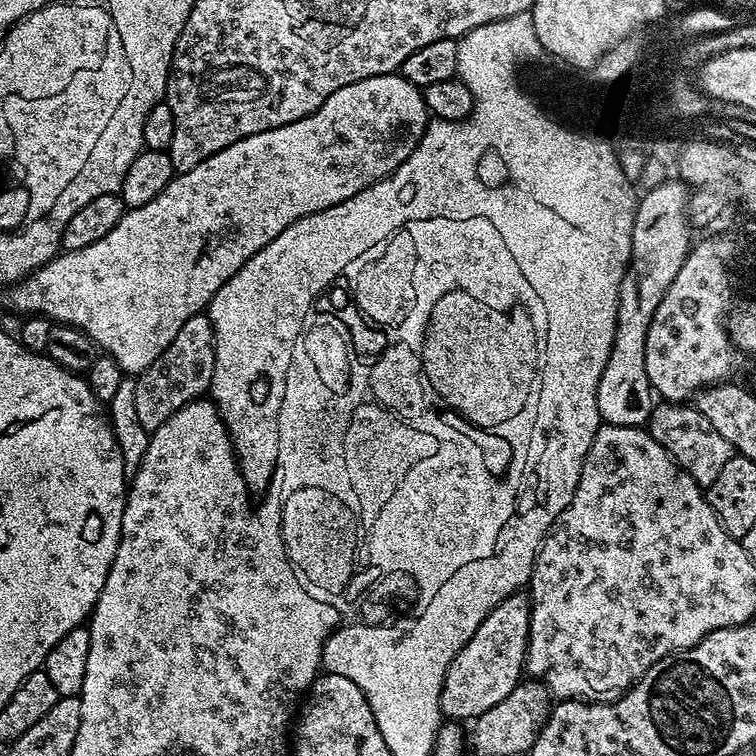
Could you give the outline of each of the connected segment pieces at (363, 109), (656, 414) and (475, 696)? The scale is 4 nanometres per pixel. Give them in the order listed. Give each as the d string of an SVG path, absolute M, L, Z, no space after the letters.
M387 72L381 76L371 76L362 78L358 82L350 82L350 86L342 86L342 90L334 90L334 94L326 98L326 102L319 110L311 112L306 118L242 138L226 146L226 150L218 150L218 154L198 162L198 166L194 166L190 171L173 175L172 181L168 183L166 190L162 190L162 194L158 194L158 198L146 202L146 206L128 208L118 222L118 226L114 226L114 230L110 230L106 238L98 238L98 242L90 242L90 246L82 246L82 250L61 251L50 262L46 262L38 270L34 270L18 283L11 285L6 292L8 304L16 312L47 316L55 323L81 328L101 353L112 356L114 362L118 362L118 366L124 373L146 372L148 367L164 353L166 346L174 342L174 334L182 330L186 318L201 315L214 298L214 294L218 294L223 284L255 252L262 250L262 246L274 242L274 238L278 238L278 234L282 234L282 230L286 230L286 226L290 226L298 218L309 216L311 212L326 210L338 202L346 202L346 198L354 198L354 194L366 190L376 180L383 180L387 173L395 170L416 149L416 144L424 137L424 129L429 123L430 113L428 107L424 105L423 91L409 82L404 75Z
M684 402L657 403L646 428L667 452L672 453L677 464L688 471L690 478L694 478L694 482L705 490L714 482L714 478L718 478L722 466L726 466L726 462L730 462L734 455L732 444L718 434L709 419L695 406Z
M521 590L510 594L510 598L498 602L498 606L494 606L494 610L486 614L486 622L482 622L482 626L474 630L474 638L470 638L470 642L466 642L462 650L458 650L454 662L450 662L450 670L446 670L440 695L440 711L449 721L475 721L476 717L486 714L490 706L498 706L498 702L502 702L502 698L506 698L506 694L510 694L510 690L514 690L520 683L526 668L531 613L532 602L527 591Z

